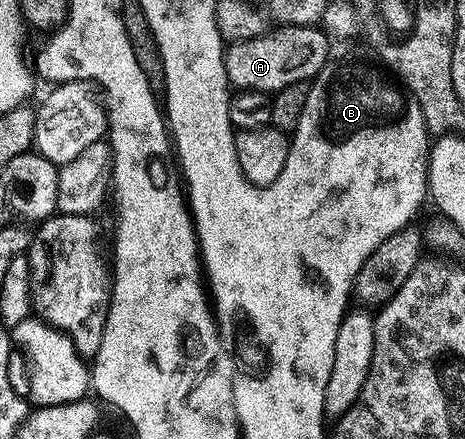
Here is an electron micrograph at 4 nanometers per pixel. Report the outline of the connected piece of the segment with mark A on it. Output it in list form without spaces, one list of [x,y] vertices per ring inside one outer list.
[[[285,26],[281,32],[272,31],[253,38],[232,43],[226,49],[223,61],[227,82],[240,93],[259,92],[274,94],[290,84],[310,81],[327,65],[327,40],[329,36],[319,26]]]

